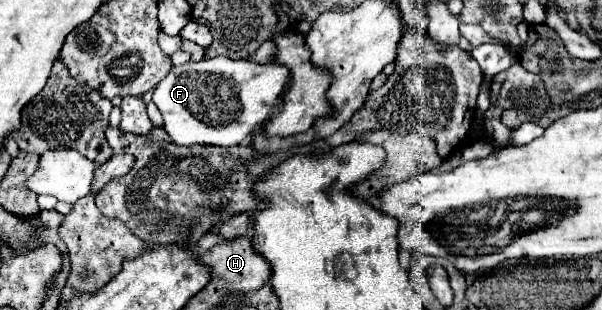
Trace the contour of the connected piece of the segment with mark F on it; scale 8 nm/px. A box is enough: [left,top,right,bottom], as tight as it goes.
[153,56,289,144]

